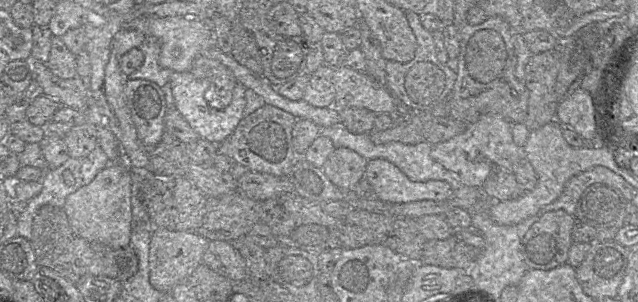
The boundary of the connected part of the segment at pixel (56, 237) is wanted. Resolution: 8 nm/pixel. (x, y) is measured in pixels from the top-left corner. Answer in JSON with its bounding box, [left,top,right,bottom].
[30,205,138,283]

